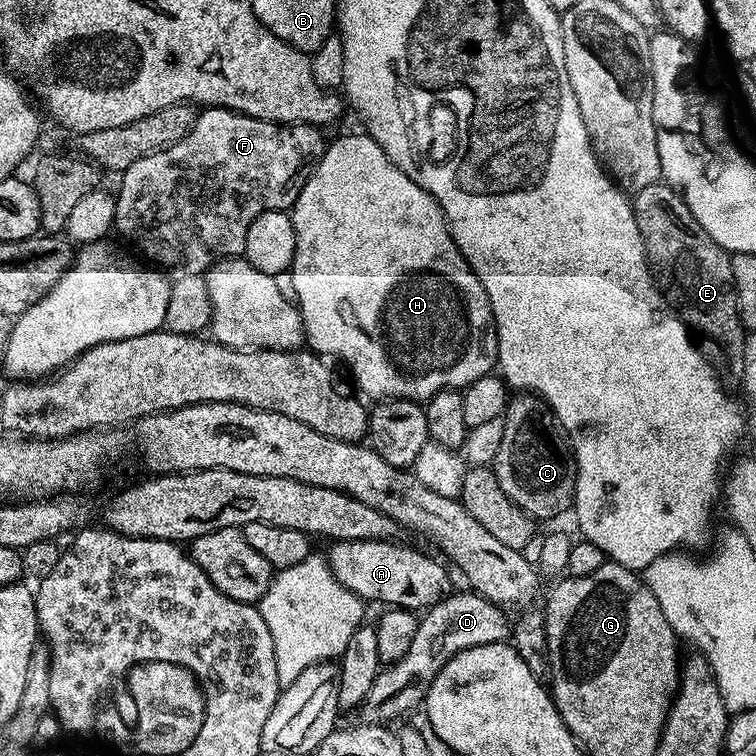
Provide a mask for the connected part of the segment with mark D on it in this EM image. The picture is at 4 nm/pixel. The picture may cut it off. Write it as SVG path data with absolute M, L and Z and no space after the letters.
M464 590L461 596L449 595L438 604L433 604L419 617L418 634L406 652L406 658L389 665L376 675L370 694L358 709L359 723L364 726L388 726L399 716L412 712L423 705L428 691L438 674L448 662L460 652L478 646L498 644L510 636L510 620L501 609L486 598L471 590Z

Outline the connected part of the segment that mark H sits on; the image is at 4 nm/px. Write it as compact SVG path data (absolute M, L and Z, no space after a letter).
M361 134L361 136L344 136L341 140L334 141L333 144L331 141L331 143L325 147L324 156L316 163L315 168L312 169L311 178L302 186L298 198L292 204L290 215L292 218L292 225L294 226L294 234L296 235L296 253L292 259L290 277L292 276L292 288L296 291L294 300L300 309L301 318L304 319L304 334L307 343L309 345L312 343L312 348L316 352L329 352L332 356L341 356L341 358L348 363L349 370L356 375L357 386L360 387L366 395L373 396L373 401L413 400L415 402L427 402L431 400L433 396L445 390L463 390L468 388L474 382L478 382L478 378L489 375L489 373L493 371L494 365L496 364L498 342L496 341L496 323L492 317L490 302L486 298L486 290L482 286L480 279L474 274L474 270L466 262L464 255L458 250L458 246L452 237L452 231L448 228L448 219L444 217L444 212L440 208L440 204L429 194L429 192L422 190L422 186L418 186L414 183L414 181L412 181L412 179L384 153L378 141L373 140L372 137L367 134Z

